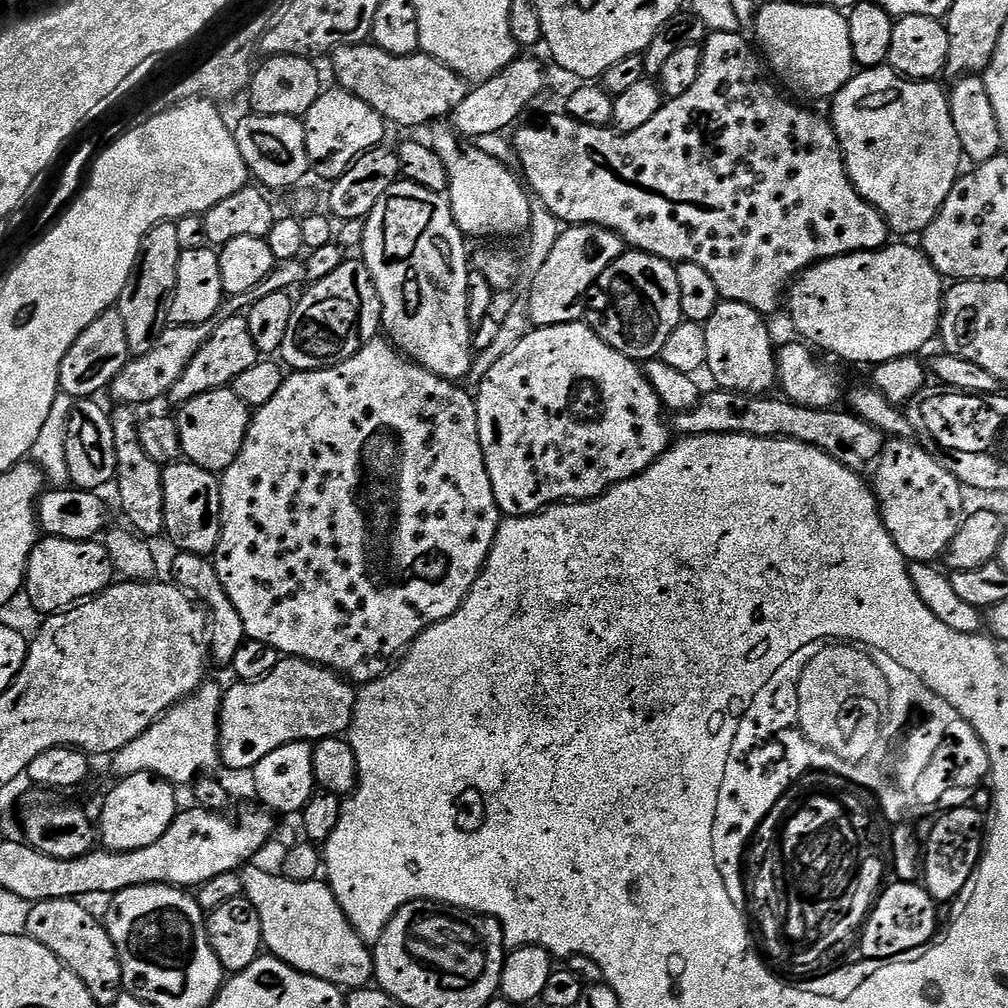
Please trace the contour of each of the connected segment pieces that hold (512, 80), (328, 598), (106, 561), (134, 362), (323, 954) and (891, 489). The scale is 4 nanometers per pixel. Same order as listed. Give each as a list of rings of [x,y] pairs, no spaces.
[[[521,55],[510,61],[501,72],[494,74],[494,78],[477,83],[462,100],[461,105],[453,110],[450,123],[461,137],[475,138],[495,132],[504,134],[517,123],[515,120],[527,110],[528,103],[544,88],[544,68],[528,56],[531,55]]]
[[[377,338],[371,340],[368,344],[364,344],[362,350],[358,350],[358,354],[354,354],[354,358],[350,358],[341,364],[335,364],[332,368],[323,368],[317,372],[293,371],[291,374],[285,375],[282,390],[278,390],[278,394],[274,394],[274,398],[270,398],[270,402],[266,402],[266,406],[255,409],[238,458],[234,458],[232,465],[219,477],[221,526],[220,541],[214,553],[218,582],[222,582],[222,590],[226,590],[230,602],[234,602],[234,610],[238,610],[238,618],[242,618],[244,635],[247,639],[266,642],[266,646],[274,646],[274,650],[278,650],[281,657],[309,660],[311,664],[320,664],[324,668],[332,669],[333,672],[343,676],[353,685],[363,686],[389,671],[393,661],[411,646],[426,629],[446,618],[450,618],[450,614],[459,610],[462,602],[468,596],[468,592],[474,586],[474,582],[480,577],[480,571],[484,568],[485,562],[488,561],[488,555],[496,537],[496,529],[500,527],[502,519],[502,513],[494,498],[490,474],[486,470],[486,462],[480,445],[476,401],[471,391],[468,393],[466,389],[460,387],[464,386],[442,378],[438,374],[426,370],[422,365],[409,360],[407,356],[397,351],[387,339]]]
[[[53,536],[37,539],[36,548],[28,559],[26,596],[43,614],[63,612],[93,596],[103,592],[113,583],[113,553],[103,543],[96,540],[63,540]]]
[[[178,324],[175,326],[165,327],[164,332],[158,338],[154,350],[150,354],[141,356],[132,356],[128,364],[120,373],[118,378],[110,385],[110,393],[116,399],[116,402],[122,406],[141,406],[148,404],[151,400],[167,397],[168,392],[182,378],[182,370],[190,366],[190,358],[198,354],[202,342],[210,338],[213,325],[207,324]]]
[[[248,866],[240,872],[244,895],[258,910],[258,922],[262,922],[263,947],[275,956],[282,964],[289,964],[307,976],[322,978],[335,984],[341,990],[366,988],[374,980],[374,952],[371,947],[354,930],[354,926],[346,918],[342,906],[338,906],[338,898],[334,898],[331,888],[323,879],[310,882],[294,882],[275,871],[267,872],[264,868]]]
[[[892,438],[885,443],[874,469],[876,503],[880,505],[880,517],[894,538],[894,546],[902,550],[905,560],[911,562],[939,561],[947,553],[954,534],[966,515],[965,489],[960,480],[950,474],[925,448],[912,440]]]

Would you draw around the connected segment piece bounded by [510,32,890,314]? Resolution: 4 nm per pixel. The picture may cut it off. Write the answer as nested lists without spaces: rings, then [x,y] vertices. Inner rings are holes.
[[[708,32],[702,44],[704,50],[702,70],[698,70],[694,86],[690,86],[686,94],[665,102],[658,110],[658,114],[654,114],[654,118],[650,118],[650,122],[646,122],[646,126],[641,126],[639,130],[618,132],[611,126],[607,128],[590,126],[573,120],[567,114],[561,114],[554,117],[549,124],[540,124],[537,128],[532,124],[526,125],[525,128],[517,127],[511,133],[510,141],[527,187],[534,193],[535,199],[547,207],[560,222],[568,226],[596,225],[609,228],[623,238],[629,249],[670,260],[675,265],[702,266],[702,270],[706,270],[706,274],[714,278],[714,286],[718,286],[721,301],[733,300],[750,306],[761,314],[769,314],[768,312],[776,312],[779,308],[781,311],[782,301],[790,285],[807,268],[819,264],[821,260],[849,256],[852,252],[875,252],[877,248],[883,248],[889,243],[890,229],[881,212],[869,200],[863,200],[859,190],[853,186],[852,179],[848,176],[848,168],[844,164],[844,155],[836,131],[831,123],[808,108],[799,108],[798,105],[791,104],[768,81],[769,73],[757,49],[750,40],[749,44],[744,34],[740,32],[730,34]]]

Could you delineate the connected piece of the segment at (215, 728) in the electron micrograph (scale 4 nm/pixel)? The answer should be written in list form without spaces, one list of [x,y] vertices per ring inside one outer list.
[[[205,682],[185,696],[146,731],[138,734],[130,746],[122,746],[122,750],[114,753],[110,763],[117,772],[115,775],[123,778],[150,772],[175,785],[191,785],[201,774],[211,773],[211,768],[220,764],[220,704],[224,693],[223,687]]]

